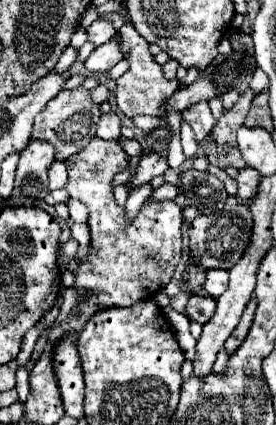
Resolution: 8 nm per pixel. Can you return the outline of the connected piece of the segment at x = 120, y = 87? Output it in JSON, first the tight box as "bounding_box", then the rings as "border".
{"bounding_box":[115,23,179,117],"border":[[[123,23],[121,29],[117,31],[117,37],[121,41],[121,51],[125,61],[129,63],[129,69],[115,81],[115,105],[119,107],[119,111],[123,111],[127,117],[135,117],[135,115],[161,115],[161,105],[165,103],[167,95],[171,95],[175,91],[175,87],[179,85],[179,81],[169,81],[163,77],[161,65],[153,59],[151,51],[149,51],[149,43],[137,33],[137,29],[133,27],[133,23]]]}

